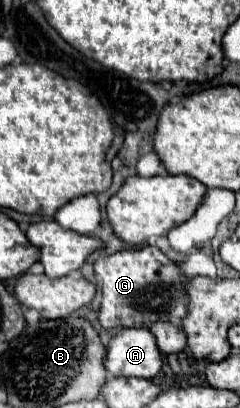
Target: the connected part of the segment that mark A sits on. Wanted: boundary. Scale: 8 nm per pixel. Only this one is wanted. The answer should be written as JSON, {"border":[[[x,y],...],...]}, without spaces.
{"border":[[[124,327],[106,345],[104,367],[112,377],[152,379],[160,373],[162,355],[148,329]]]}

